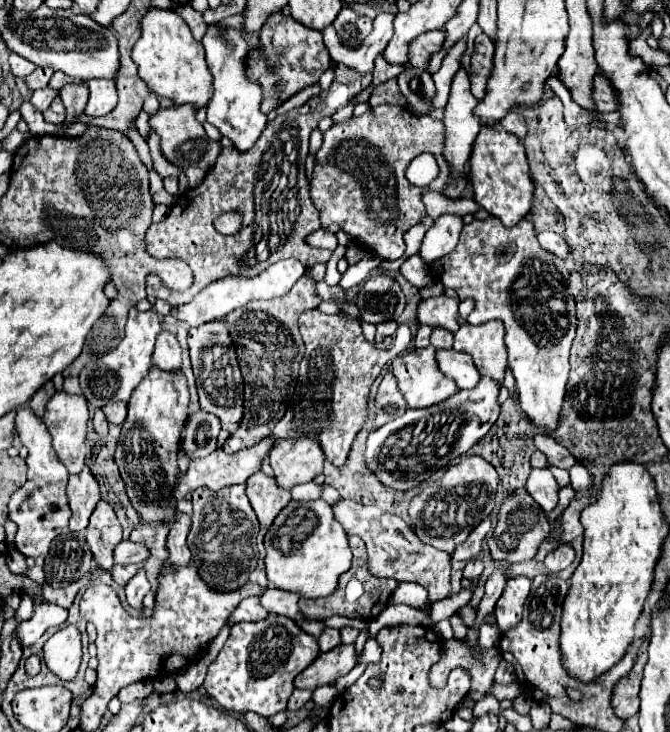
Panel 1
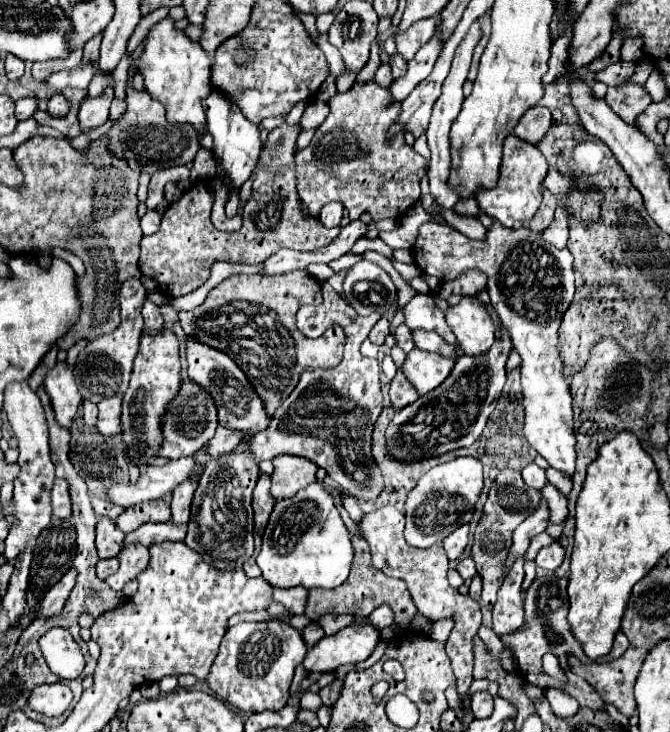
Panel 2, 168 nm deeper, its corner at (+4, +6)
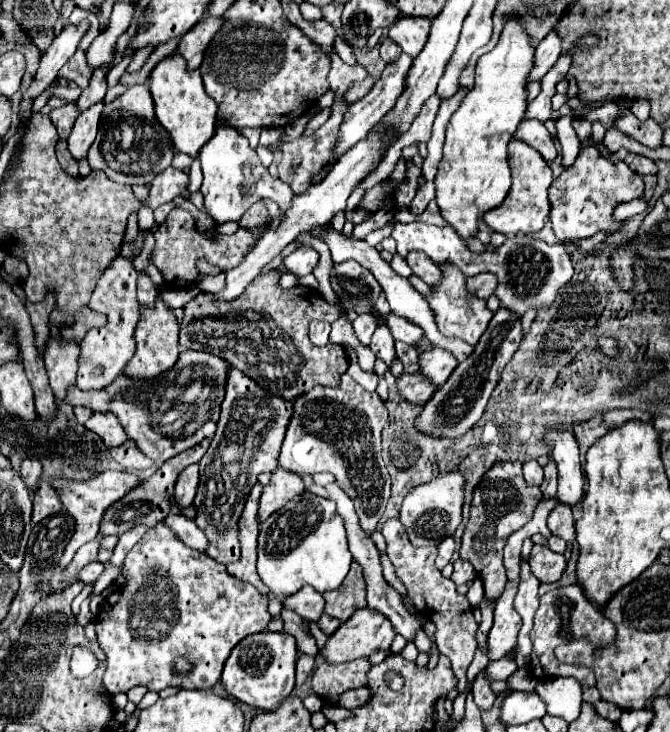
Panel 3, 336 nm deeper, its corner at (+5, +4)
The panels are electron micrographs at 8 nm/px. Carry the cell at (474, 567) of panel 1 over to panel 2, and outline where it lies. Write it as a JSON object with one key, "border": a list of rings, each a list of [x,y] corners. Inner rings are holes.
{"border":[[[470,557],[462,559],[456,567],[456,571],[462,575],[462,579],[472,579],[476,575],[476,567],[474,567],[474,561]]]}

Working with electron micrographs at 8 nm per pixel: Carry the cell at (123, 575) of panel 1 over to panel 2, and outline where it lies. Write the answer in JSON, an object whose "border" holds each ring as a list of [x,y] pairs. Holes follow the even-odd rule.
{"border":[[[118,557],[102,559],[102,561],[98,561],[98,563],[96,563],[96,575],[98,575],[100,579],[106,579],[108,575],[114,575],[114,573],[118,571],[118,565],[120,565]]]}

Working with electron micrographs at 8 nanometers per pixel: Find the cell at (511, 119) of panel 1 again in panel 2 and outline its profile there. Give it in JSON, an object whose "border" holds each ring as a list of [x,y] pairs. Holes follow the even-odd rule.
{"border":[[[532,107],[522,115],[520,123],[516,123],[512,133],[528,143],[538,143],[548,131],[550,123],[552,123],[552,115],[546,107]]]}

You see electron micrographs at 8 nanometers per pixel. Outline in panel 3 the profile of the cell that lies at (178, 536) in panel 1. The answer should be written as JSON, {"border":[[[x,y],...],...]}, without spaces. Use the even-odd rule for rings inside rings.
{"border":[[[189,465],[181,471],[177,483],[175,483],[175,499],[179,503],[179,509],[185,509],[193,503],[197,485],[200,483],[199,465]]]}

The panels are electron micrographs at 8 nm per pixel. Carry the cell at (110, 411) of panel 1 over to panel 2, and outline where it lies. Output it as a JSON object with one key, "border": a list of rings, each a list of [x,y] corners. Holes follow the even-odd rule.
{"border":[[[110,397],[110,399],[102,399],[98,403],[100,415],[98,415],[96,429],[102,435],[118,435],[120,433],[120,405],[122,405],[122,397]]]}

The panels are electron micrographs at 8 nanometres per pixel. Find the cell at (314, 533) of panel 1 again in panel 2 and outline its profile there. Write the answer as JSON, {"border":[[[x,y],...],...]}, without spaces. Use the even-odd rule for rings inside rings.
{"border":[[[310,483],[294,497],[280,499],[274,505],[256,561],[262,569],[262,577],[272,587],[288,589],[300,585],[304,589],[334,589],[346,581],[352,555],[350,533],[334,507],[332,497],[318,483]]]}

